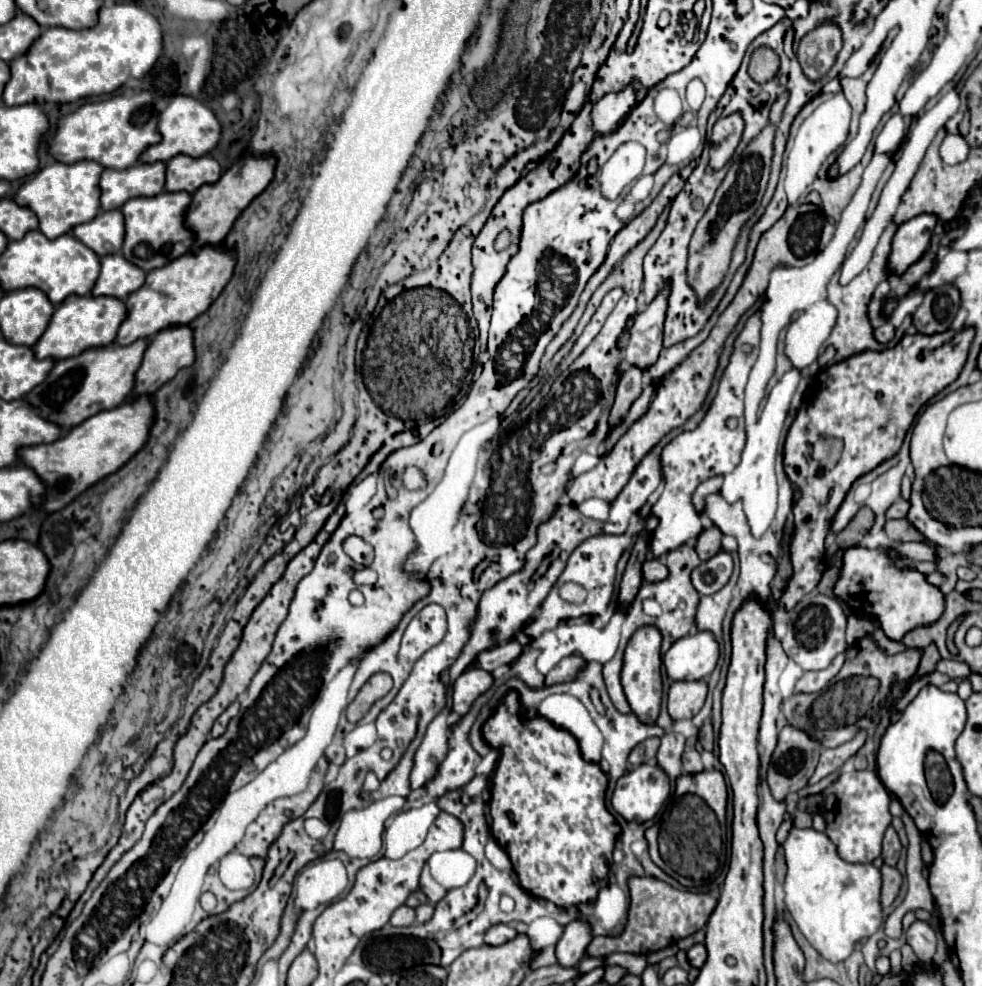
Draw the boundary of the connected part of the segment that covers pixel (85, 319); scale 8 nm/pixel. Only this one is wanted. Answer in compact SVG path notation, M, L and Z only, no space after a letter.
M70 296L56 308L46 332L34 344L34 356L38 360L44 360L44 358L64 360L64 358L80 356L84 350L90 350L90 348L104 348L114 342L114 334L118 332L118 322L122 322L122 314L126 314L126 310L122 310L122 300L118 298Z

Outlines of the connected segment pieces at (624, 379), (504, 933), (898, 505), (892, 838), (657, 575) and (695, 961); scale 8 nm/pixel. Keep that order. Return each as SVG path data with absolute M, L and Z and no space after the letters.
M628 366L624 370L624 374L620 376L620 382L618 382L618 388L616 388L616 400L612 406L612 420L620 420L628 412L632 402L640 396L642 376L644 376L644 370L638 366Z
M494 924L492 928L486 930L484 942L490 944L490 946L500 946L500 944L508 942L514 936L516 936L516 930L512 926L508 926L508 924Z
M896 500L888 510L886 510L886 518L906 518L906 510L910 508L908 500Z
M890 826L884 834L884 842L882 842L882 860L884 864L888 866L896 866L898 862L898 856L900 856L900 850L902 850L902 844L898 840L898 834L896 830Z
M656 558L646 560L642 564L642 576L646 582L658 582L658 580L664 580L668 576L668 568L662 562L658 562Z
M694 944L690 950L688 950L688 960L694 968L702 968L704 962L706 962L706 948L704 944Z

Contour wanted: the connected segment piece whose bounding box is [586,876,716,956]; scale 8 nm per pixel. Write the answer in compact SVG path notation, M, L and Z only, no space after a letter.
M632 876L628 878L630 890L630 910L628 922L622 934L618 936L594 936L586 954L590 956L608 956L614 952L630 952L630 954L650 954L654 950L666 948L676 940L696 934L708 922L716 906L716 898L708 892L688 892L672 888L670 884L652 878L652 876Z

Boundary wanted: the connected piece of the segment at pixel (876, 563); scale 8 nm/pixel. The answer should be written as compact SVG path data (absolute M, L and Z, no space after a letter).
M854 546L844 552L844 566L834 592L854 612L876 616L886 636L896 642L902 642L908 630L936 622L944 610L942 592L936 586L930 586L924 580L924 574L898 568L894 558L886 558L882 550L866 550L862 546Z

